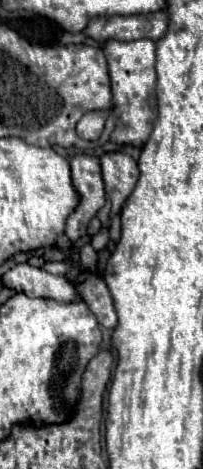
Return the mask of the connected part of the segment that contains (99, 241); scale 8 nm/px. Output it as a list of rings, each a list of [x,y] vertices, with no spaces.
[[[102,227],[101,230],[91,237],[90,244],[98,252],[106,247],[109,242],[109,229]]]

